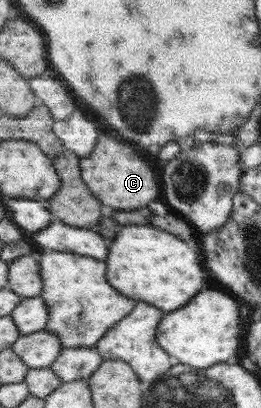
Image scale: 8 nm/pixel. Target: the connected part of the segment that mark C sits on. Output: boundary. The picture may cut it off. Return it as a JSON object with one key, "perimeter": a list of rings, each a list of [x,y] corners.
{"perimeter":[[[98,136],[90,155],[81,158],[80,171],[82,181],[92,195],[104,206],[115,210],[131,210],[144,207],[160,195],[158,183],[152,167],[136,155],[126,143],[118,143],[114,137]]]}

